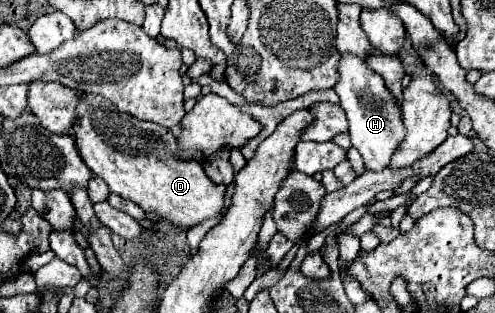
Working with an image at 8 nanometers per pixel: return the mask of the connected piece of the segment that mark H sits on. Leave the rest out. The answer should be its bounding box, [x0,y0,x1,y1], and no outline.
[334,55,404,171]

